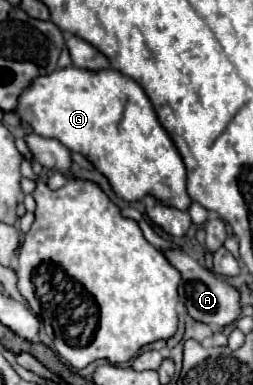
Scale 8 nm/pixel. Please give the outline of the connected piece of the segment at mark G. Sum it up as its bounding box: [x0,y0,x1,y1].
[16,67,192,211]

